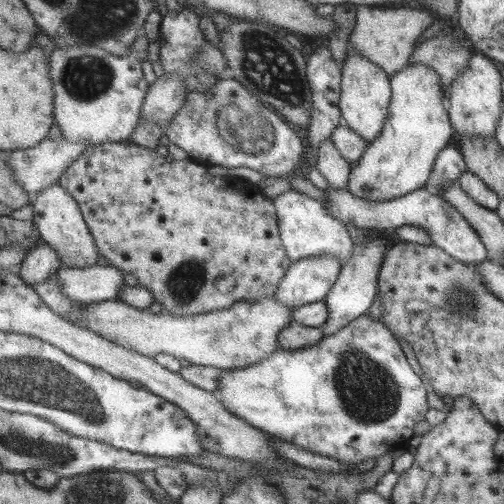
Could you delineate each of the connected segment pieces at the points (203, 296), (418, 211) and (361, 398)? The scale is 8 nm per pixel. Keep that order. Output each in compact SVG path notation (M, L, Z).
M132 142L94 143L88 146L78 160L65 172L59 181L70 189L70 193L78 199L82 216L91 228L97 248L112 266L124 272L131 273L139 280L139 285L147 288L154 296L155 302L160 302L164 312L174 316L196 316L206 312L227 310L235 302L256 301L266 296L274 295L280 280L287 274L288 268L293 263L286 255L286 249L280 238L278 219L273 199L269 199L260 188L254 188L252 183L234 179L231 176L215 176L208 173L207 168L195 163L193 160L166 160L155 149L143 147Z
M427 186L418 188L404 196L385 201L373 201L354 196L347 188L329 187L324 198L326 209L332 217L348 224L354 224L364 232L392 232L402 225L416 225L424 228L433 240L433 245L463 263L478 263L488 259L487 250L480 236L470 223L446 202L442 196L428 190Z
M363 315L352 320L339 332L331 336L325 336L318 343L309 347L294 350L279 348L276 352L270 354L270 356L267 356L267 358L264 358L264 360L257 364L245 367L244 369L227 370L220 377L220 384L218 384L218 388L216 388L214 394L228 411L252 425L253 428L262 430L268 436L286 440L310 452L323 454L324 456L340 460L340 462L346 462L346 464L360 464L360 462L372 460L372 458L376 460L380 456L384 456L384 454L395 446L407 444L413 438L413 429L418 422L422 422L425 419L429 409L428 400L426 399L428 391L429 387L425 384L425 381L420 379L420 376L414 372L408 363L406 354L396 341L395 335L381 321L373 319L368 315Z

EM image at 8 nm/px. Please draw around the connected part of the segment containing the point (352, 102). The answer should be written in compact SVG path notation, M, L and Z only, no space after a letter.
M348 49L348 59L344 61L341 80L341 100L339 103L342 111L343 123L348 128L360 134L362 139L372 142L378 135L389 115L389 105L391 102L391 84L388 74L380 66L374 64L370 59L364 59L358 51Z

